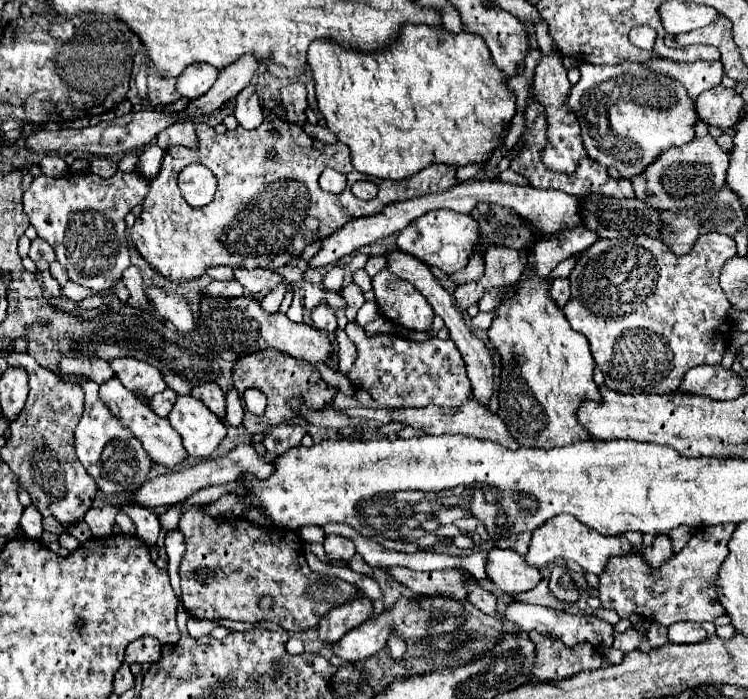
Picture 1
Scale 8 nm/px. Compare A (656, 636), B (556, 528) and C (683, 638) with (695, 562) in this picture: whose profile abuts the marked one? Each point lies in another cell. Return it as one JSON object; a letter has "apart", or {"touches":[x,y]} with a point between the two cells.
{"A":{"touches":[659,624]},"B":{"touches":[616,556]},"C":{"touches":[685,621]}}

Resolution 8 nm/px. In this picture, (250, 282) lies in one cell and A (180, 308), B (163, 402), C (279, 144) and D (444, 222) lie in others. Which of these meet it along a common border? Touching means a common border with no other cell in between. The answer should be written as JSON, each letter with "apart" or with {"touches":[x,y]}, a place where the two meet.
{"A":"apart","B":"apart","C":{"touches":[255,268]},"D":"apart"}

